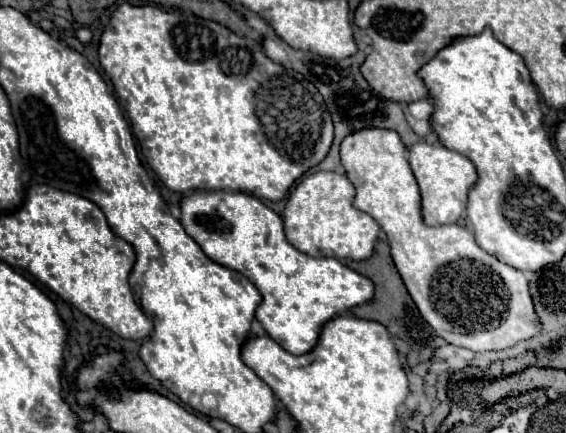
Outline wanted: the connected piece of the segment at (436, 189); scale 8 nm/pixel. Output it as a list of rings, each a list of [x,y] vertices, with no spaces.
[[[417,142],[409,148],[409,164],[417,178],[423,198],[423,220],[427,226],[443,226],[457,222],[467,208],[467,194],[477,182],[477,168],[469,158],[441,144]]]

